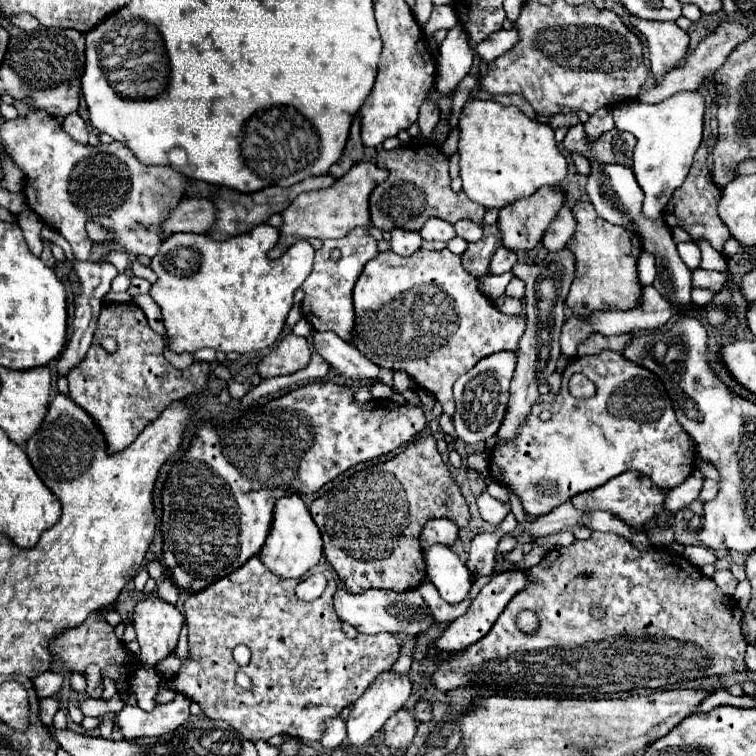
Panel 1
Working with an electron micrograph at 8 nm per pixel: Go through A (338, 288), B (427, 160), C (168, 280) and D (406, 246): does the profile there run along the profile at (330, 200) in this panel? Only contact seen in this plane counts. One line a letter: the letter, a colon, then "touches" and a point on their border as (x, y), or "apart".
A: touches (346, 233)
B: touches (374, 187)
C: touches (298, 239)
D: apart

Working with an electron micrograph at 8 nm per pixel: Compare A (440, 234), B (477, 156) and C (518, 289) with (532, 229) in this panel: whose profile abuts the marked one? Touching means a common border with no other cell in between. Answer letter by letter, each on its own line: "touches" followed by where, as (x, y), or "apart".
A: apart
B: touches (530, 195)
C: apart

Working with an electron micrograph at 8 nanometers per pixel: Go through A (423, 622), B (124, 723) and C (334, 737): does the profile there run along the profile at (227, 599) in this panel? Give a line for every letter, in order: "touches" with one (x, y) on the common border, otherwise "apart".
A: touches (379, 632)
B: touches (185, 695)
C: touches (324, 726)

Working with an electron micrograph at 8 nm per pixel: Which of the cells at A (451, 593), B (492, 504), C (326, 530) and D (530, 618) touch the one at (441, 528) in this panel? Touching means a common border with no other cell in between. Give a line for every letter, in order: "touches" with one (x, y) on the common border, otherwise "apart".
A: touches (437, 544)
B: apart
C: touches (436, 518)
D: apart

